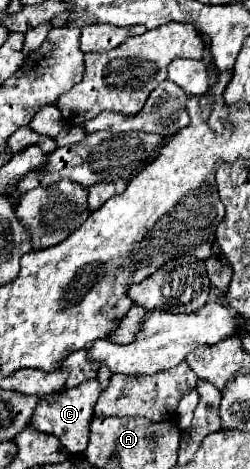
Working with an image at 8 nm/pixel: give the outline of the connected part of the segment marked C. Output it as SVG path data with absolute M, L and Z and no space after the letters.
M96 379L84 381L78 387L64 387L58 393L46 395L46 401L38 403L38 409L34 409L34 417L30 419L30 425L42 433L56 435L60 443L70 451L70 453L84 453L88 445L88 433L90 433L90 421L94 413L96 399L100 395L100 383Z

